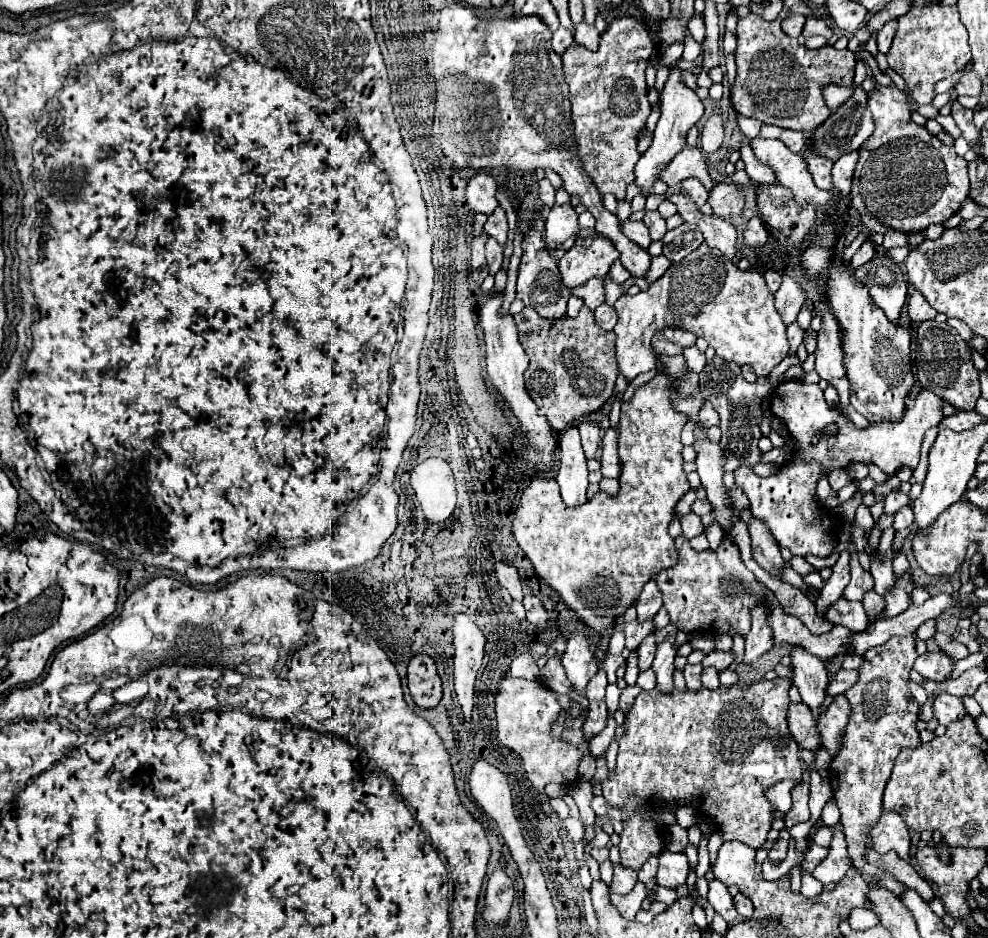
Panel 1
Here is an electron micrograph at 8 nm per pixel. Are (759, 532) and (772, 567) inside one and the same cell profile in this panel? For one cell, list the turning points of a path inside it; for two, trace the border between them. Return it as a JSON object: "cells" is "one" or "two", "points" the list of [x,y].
{"cells":"one","points":[[768,550]]}

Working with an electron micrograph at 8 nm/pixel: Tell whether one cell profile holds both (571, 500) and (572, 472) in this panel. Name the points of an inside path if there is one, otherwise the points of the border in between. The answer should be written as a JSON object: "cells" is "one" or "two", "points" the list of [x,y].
{"cells":"one","points":[[572,486]]}

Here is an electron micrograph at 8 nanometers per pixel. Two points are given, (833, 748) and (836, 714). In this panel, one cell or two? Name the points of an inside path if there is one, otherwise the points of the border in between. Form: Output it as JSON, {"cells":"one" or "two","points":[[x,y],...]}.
{"cells":"one","points":[[839,722]]}

